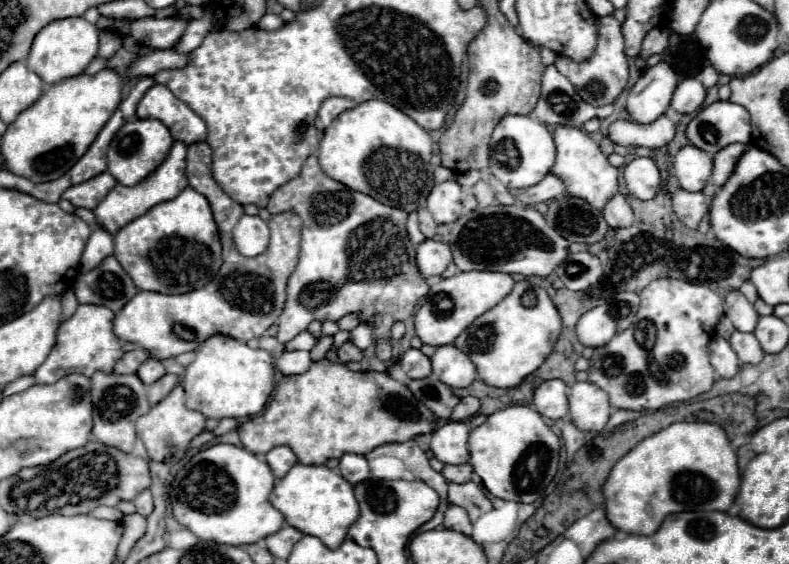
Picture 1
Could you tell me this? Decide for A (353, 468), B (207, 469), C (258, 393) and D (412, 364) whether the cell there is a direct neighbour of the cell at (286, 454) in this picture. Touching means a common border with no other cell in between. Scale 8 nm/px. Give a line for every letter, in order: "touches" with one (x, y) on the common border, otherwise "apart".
A: apart
B: touches (270, 468)
C: apart
D: apart

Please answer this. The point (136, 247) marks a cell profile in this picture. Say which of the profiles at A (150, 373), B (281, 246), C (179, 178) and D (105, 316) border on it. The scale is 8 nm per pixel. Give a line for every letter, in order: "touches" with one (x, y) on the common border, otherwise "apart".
A: apart
B: touches (219, 242)
C: touches (148, 210)
D: apart

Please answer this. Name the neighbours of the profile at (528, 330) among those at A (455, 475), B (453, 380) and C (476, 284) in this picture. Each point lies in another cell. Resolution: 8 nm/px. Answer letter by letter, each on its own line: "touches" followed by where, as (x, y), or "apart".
A: apart
B: touches (468, 359)
C: touches (485, 311)

